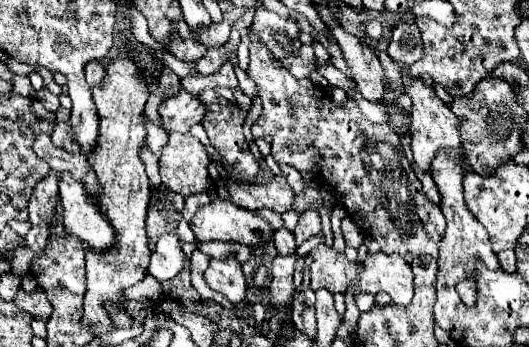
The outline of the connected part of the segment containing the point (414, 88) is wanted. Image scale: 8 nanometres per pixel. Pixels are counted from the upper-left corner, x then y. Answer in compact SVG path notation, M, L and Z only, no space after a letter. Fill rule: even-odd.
M408 71L402 73L404 77L404 91L412 97L412 151L414 151L414 163L418 169L424 173L432 173L432 159L440 153L440 149L454 149L454 151L464 151L464 141L460 137L460 121L456 115L450 111L444 101L440 101L434 93L432 87L424 85L418 77L408 77Z

